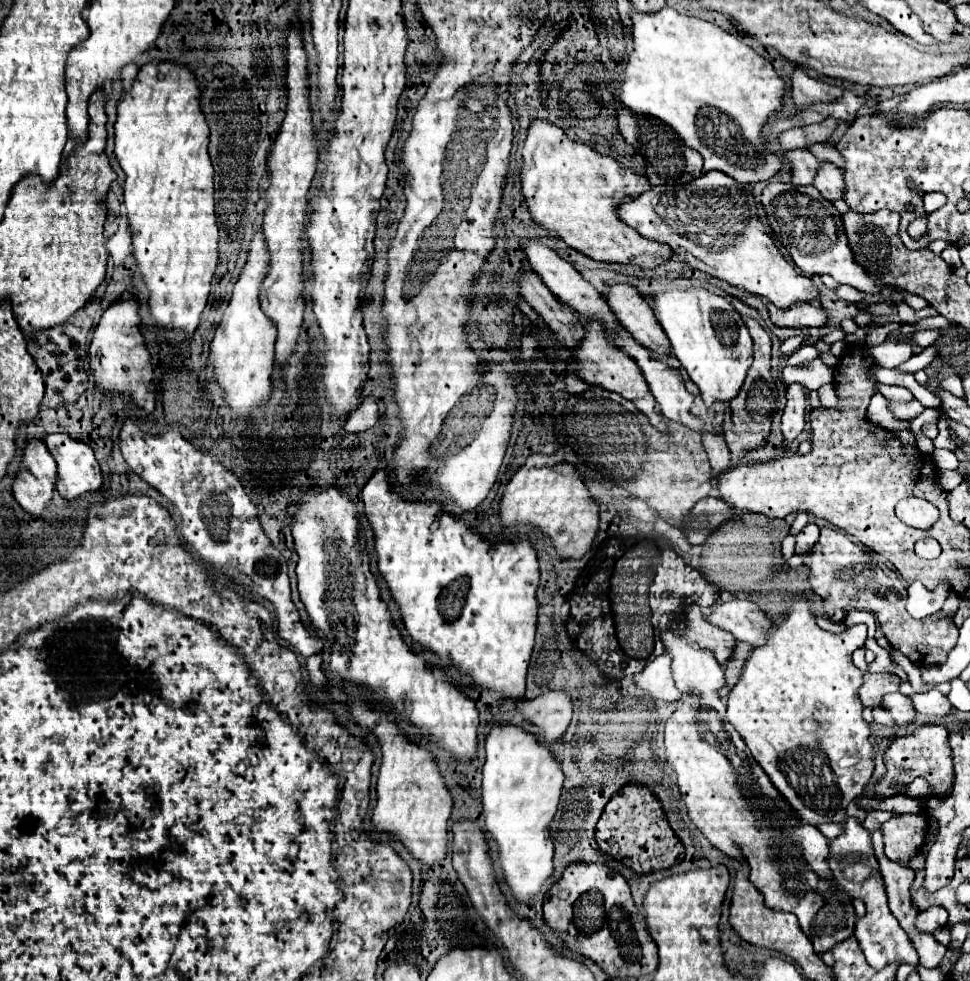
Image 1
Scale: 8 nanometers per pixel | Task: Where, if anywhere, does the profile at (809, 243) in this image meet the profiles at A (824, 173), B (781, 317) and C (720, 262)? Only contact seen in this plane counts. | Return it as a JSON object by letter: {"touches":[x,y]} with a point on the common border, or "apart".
{"A":{"touches":[820,193]},"B":"apart","C":{"touches":[801,271]}}

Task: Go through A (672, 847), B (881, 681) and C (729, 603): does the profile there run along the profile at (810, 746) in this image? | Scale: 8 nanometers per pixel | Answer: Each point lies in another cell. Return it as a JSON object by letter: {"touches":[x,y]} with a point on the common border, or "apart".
{"A":"apart","B":{"touches":[858,689]},"C":{"touches":[763,635]}}

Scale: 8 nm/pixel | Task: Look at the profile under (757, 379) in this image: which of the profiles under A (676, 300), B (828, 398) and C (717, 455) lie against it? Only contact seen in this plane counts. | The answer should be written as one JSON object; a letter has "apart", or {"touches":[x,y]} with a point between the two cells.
{"A":{"touches":[751,362]},"B":"apart","C":{"touches":[726,445]}}

